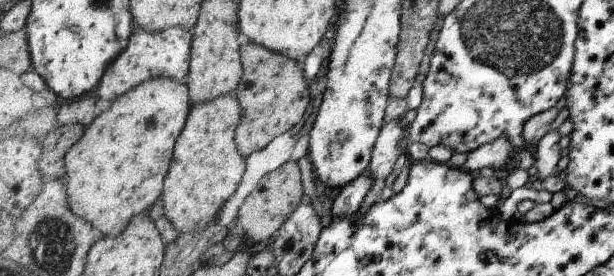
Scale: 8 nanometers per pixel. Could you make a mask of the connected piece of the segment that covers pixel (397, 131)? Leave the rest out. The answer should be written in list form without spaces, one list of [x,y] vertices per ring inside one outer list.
[[[395,119],[386,122],[381,128],[380,138],[376,140],[376,148],[373,151],[372,163],[368,166],[374,181],[370,190],[366,192],[358,210],[359,213],[365,213],[380,199],[381,189],[385,186],[385,178],[393,172],[397,158],[406,151],[401,147],[403,138],[403,130]]]

